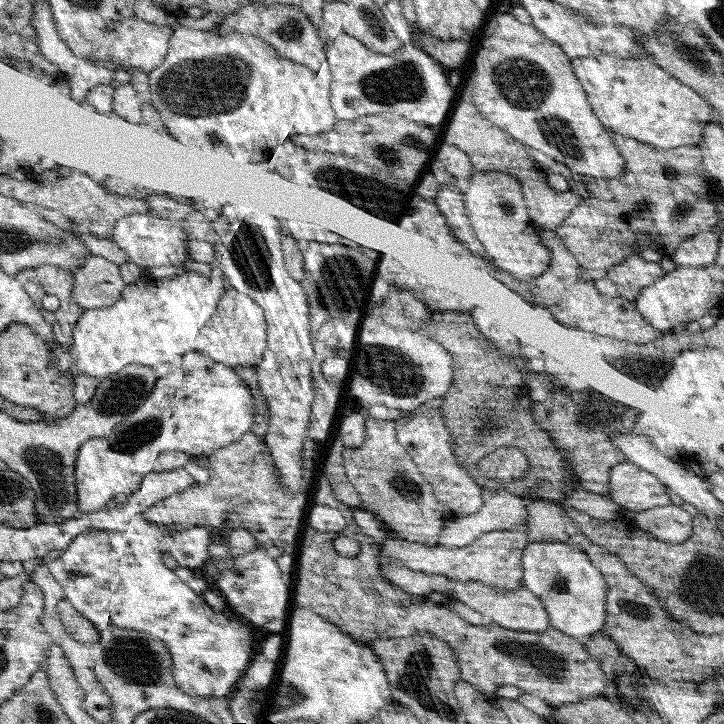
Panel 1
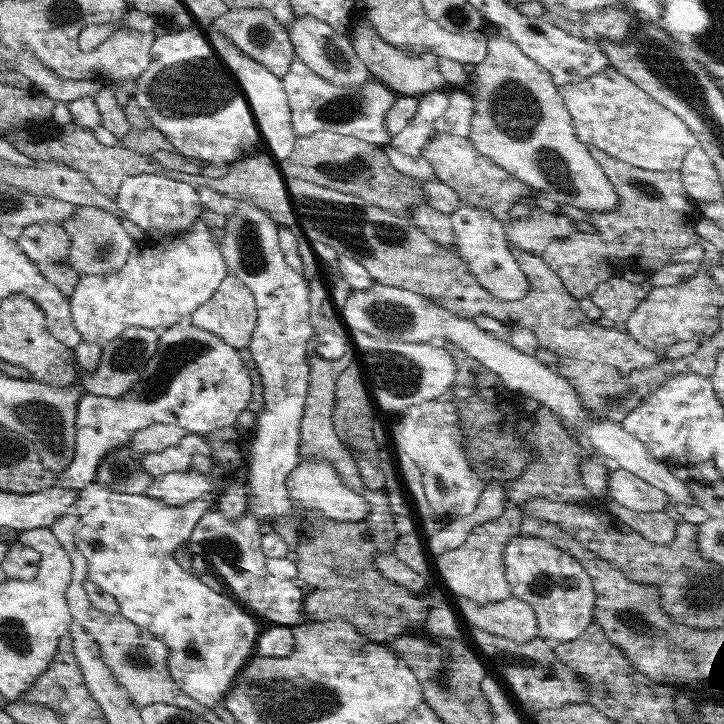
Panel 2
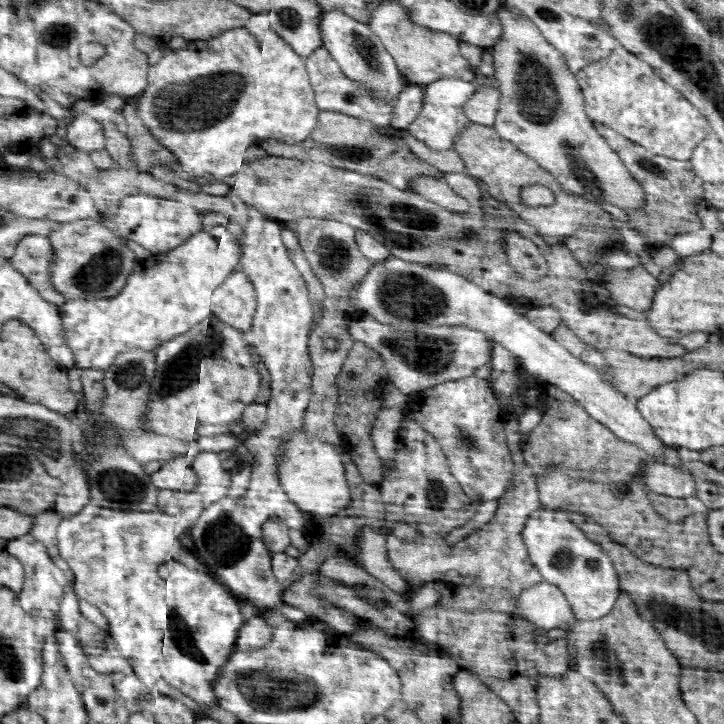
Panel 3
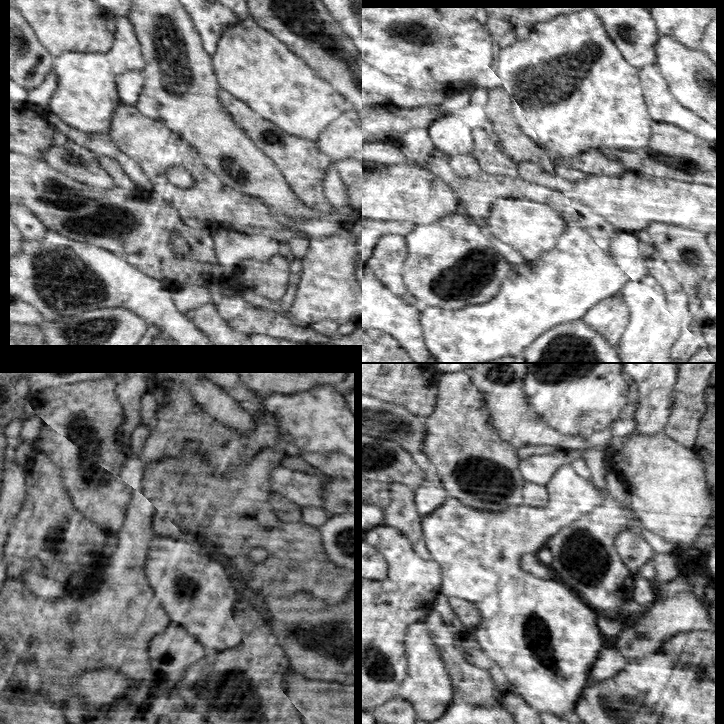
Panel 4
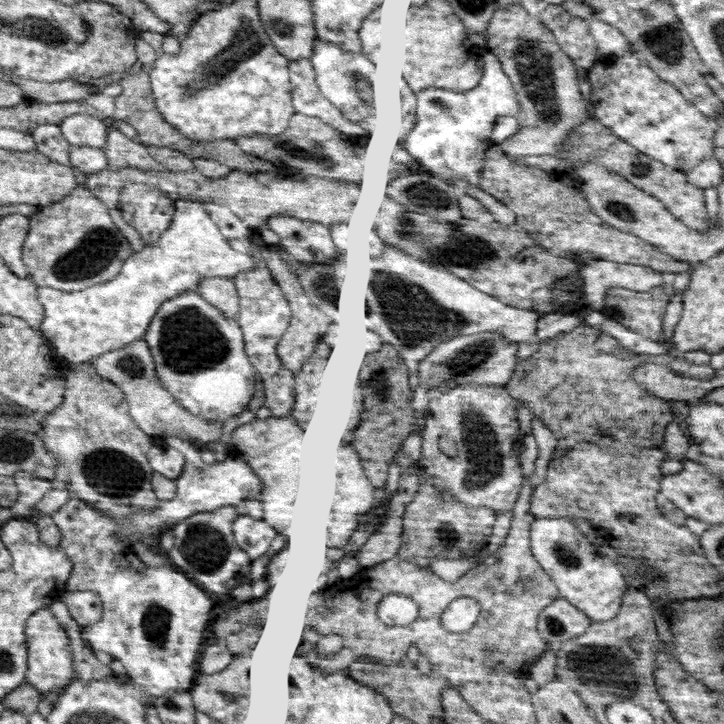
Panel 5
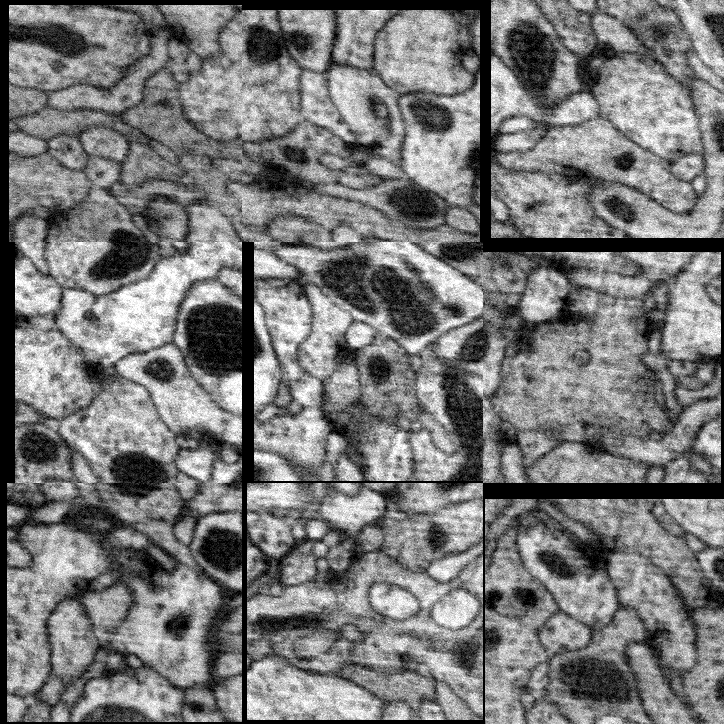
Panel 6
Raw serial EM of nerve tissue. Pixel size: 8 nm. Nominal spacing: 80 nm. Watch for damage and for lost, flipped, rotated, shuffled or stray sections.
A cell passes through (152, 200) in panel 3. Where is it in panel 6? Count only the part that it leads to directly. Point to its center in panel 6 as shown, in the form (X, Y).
(167, 218)

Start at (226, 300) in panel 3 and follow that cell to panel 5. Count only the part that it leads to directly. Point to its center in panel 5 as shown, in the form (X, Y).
(221, 292)

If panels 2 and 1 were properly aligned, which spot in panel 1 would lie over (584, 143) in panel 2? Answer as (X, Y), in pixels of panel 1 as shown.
(598, 117)

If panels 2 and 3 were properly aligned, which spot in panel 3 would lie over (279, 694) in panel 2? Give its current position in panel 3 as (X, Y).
(265, 684)

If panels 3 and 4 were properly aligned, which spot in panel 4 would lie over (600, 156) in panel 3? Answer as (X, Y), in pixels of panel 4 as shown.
(236, 136)

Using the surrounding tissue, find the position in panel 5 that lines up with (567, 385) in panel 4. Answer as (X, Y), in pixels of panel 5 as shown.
(191, 377)

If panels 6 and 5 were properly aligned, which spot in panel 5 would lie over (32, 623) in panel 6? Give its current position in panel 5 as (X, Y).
(11, 623)

